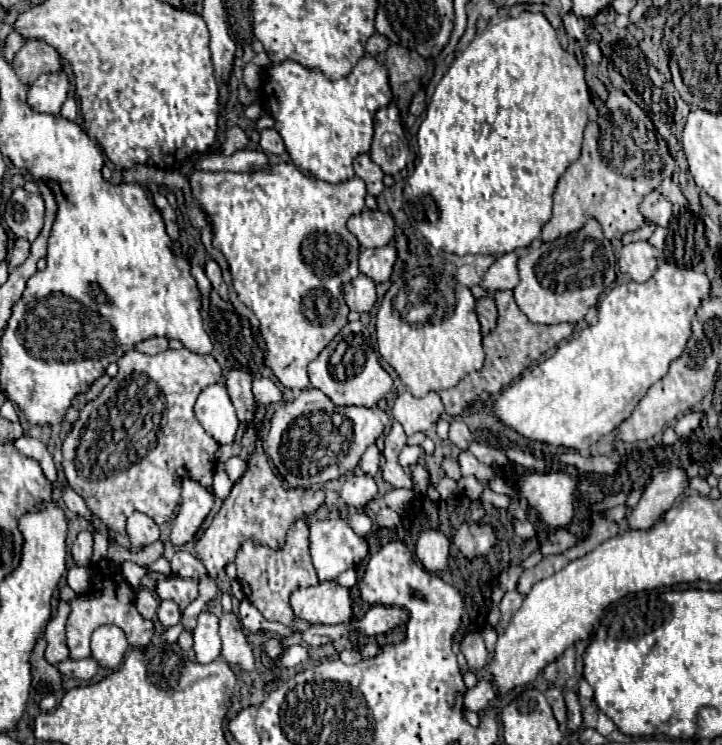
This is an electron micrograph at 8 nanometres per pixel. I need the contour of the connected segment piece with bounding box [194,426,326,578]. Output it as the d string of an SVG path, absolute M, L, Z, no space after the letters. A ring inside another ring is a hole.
M264 426L258 428L258 440L254 444L254 452L246 464L244 476L234 484L230 496L222 502L220 512L212 518L212 522L204 530L204 534L194 542L196 558L204 564L210 578L216 578L218 572L226 568L226 564L234 562L240 544L246 540L254 540L272 550L280 550L284 546L286 532L298 520L312 516L324 504L326 494L322 490L306 492L302 488L286 490L282 486L280 476L276 474L274 466L270 466L268 456L262 448L262 428Z

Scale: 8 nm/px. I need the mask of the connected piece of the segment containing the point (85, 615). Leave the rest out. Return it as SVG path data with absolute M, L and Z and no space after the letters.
M102 560L92 566L92 590L76 600L70 602L72 612L68 616L66 624L66 636L68 636L68 648L70 648L70 658L80 660L90 656L90 636L100 624L116 624L120 626L128 642L136 648L144 648L150 638L152 638L152 620L144 620L138 610L136 610L136 596L132 586L122 578L120 570L114 568L110 562Z

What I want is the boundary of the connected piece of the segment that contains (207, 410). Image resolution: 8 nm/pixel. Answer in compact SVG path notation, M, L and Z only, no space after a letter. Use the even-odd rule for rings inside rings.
M222 382L206 386L198 394L194 414L196 414L198 422L204 426L204 430L218 444L234 442L234 436L236 436L240 422L238 422L236 410L234 410L232 400L230 400Z

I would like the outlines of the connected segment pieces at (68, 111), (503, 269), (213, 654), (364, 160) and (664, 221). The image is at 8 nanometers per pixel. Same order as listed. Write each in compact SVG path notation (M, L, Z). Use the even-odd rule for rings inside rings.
M68 96L68 100L64 102L64 106L62 106L62 110L60 110L60 116L66 118L66 120L74 120L76 114L78 114L76 100L74 100L74 96Z
M508 252L502 254L484 274L484 282L482 286L492 292L492 290L508 290L508 288L516 288L520 276L518 276L518 254L516 252Z
M202 612L198 616L198 626L194 628L194 652L200 664L210 664L220 658L220 634L218 616L212 612Z
M368 152L360 154L356 160L354 160L354 172L358 178L362 178L366 182L366 188L368 188L368 194L370 196L378 196L384 188L382 184L382 178L384 178L384 172L380 170L380 166L370 158Z
M654 190L644 198L640 212L644 214L646 222L656 222L658 226L668 226L668 222L672 218L672 204L670 204L670 200L666 200L664 194Z

